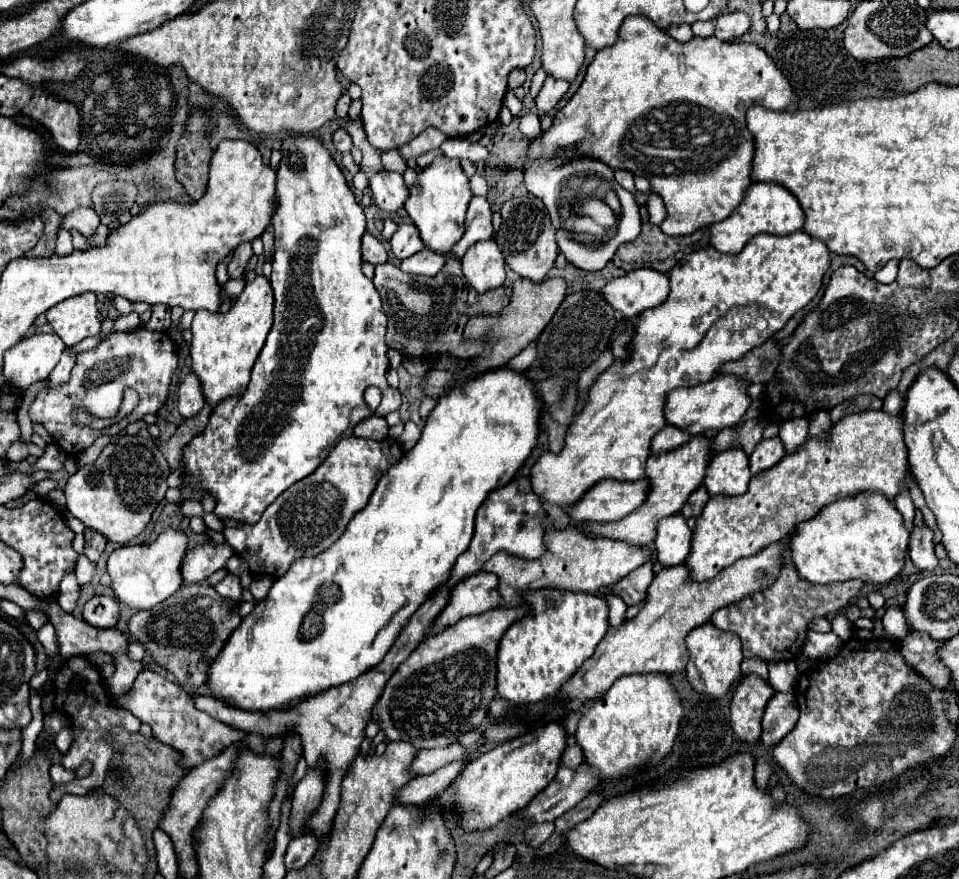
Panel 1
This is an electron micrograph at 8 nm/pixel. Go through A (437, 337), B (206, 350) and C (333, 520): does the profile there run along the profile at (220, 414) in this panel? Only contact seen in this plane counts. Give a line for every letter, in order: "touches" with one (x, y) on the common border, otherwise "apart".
A: touches (383, 311)
B: touches (260, 349)
C: touches (294, 483)

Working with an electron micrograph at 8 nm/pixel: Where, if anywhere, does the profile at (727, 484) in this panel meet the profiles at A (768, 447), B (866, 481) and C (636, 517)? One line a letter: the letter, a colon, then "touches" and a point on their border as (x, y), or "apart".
A: touches (748, 466)
B: touches (735, 494)
C: touches (706, 469)

